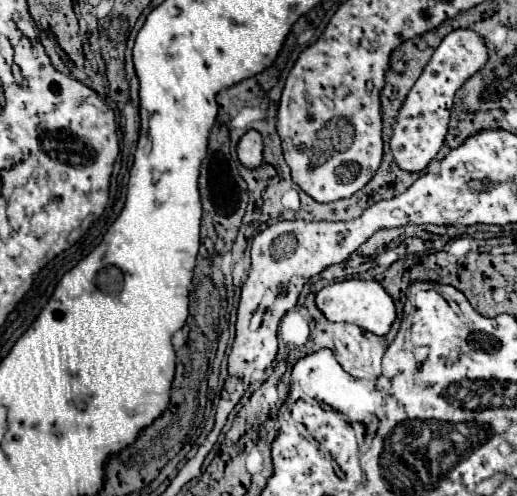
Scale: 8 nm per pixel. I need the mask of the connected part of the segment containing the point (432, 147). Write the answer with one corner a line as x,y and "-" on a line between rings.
461,28
461,30
453,30
443,38
443,42
433,52
429,64
425,66
415,86
409,90
403,106
395,116
389,146
401,170
421,172
437,156
447,134
455,92
467,78
471,78
471,74
481,70
485,62
487,62
487,48
477,32

